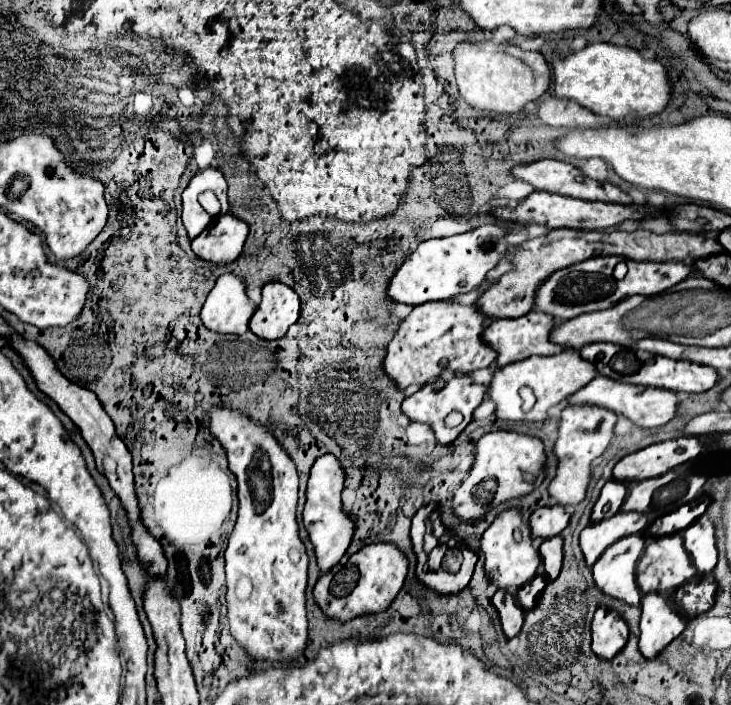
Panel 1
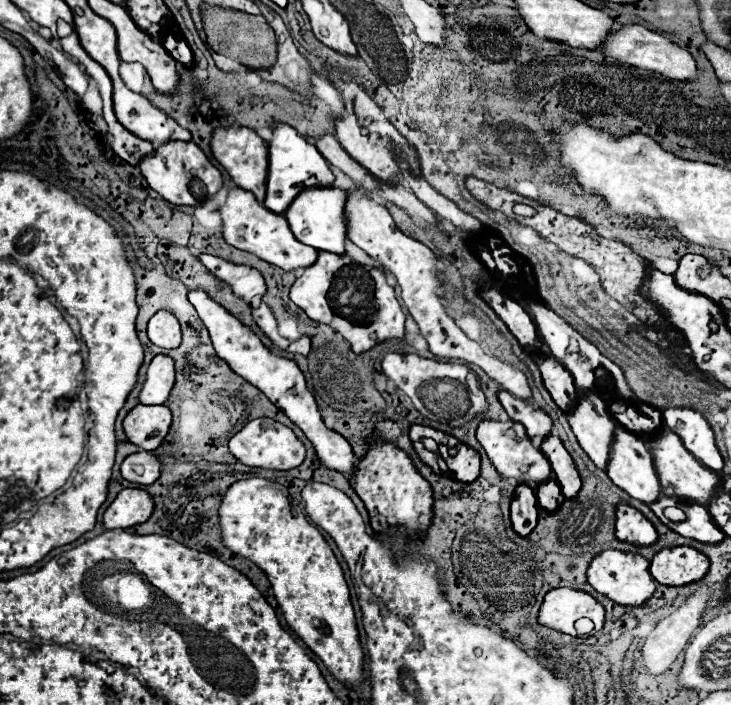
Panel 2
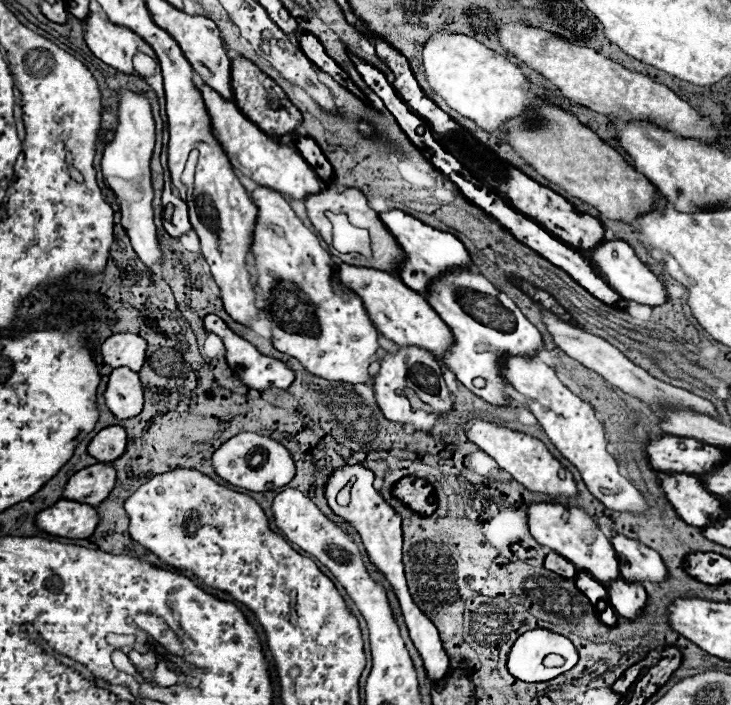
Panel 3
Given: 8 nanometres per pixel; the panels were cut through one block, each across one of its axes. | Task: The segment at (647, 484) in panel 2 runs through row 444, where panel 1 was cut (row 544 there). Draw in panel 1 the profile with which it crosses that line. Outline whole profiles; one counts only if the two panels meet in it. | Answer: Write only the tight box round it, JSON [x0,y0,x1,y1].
[592,534,646,606]

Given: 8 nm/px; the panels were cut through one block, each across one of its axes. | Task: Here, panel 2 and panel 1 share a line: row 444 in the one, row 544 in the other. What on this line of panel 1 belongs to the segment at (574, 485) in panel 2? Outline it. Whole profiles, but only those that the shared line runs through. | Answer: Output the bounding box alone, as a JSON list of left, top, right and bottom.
[540,536,564,580]

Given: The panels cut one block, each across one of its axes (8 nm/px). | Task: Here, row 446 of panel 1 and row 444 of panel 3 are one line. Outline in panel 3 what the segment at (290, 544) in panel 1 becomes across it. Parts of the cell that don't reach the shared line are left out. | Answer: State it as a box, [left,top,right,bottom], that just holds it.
[212,432,296,492]

